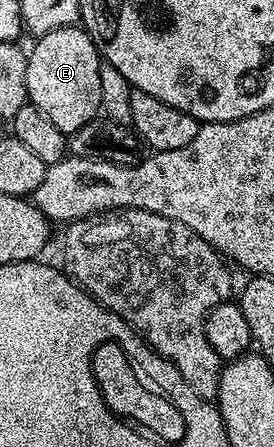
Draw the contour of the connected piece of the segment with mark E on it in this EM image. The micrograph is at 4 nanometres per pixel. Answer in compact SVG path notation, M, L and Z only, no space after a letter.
M81 27L57 29L37 38L33 42L34 50L29 50L26 59L26 95L29 104L36 106L60 131L71 134L84 123L99 116L100 103L100 67L103 60L92 39Z

